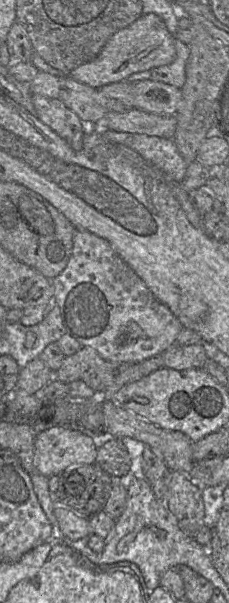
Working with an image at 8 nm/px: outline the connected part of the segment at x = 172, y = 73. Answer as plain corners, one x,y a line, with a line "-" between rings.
175,40
174,46
176,58
172,63
134,73
123,81
132,84
141,80
151,80
166,83
181,89
186,80
185,66
190,54
190,49
188,45
180,40

